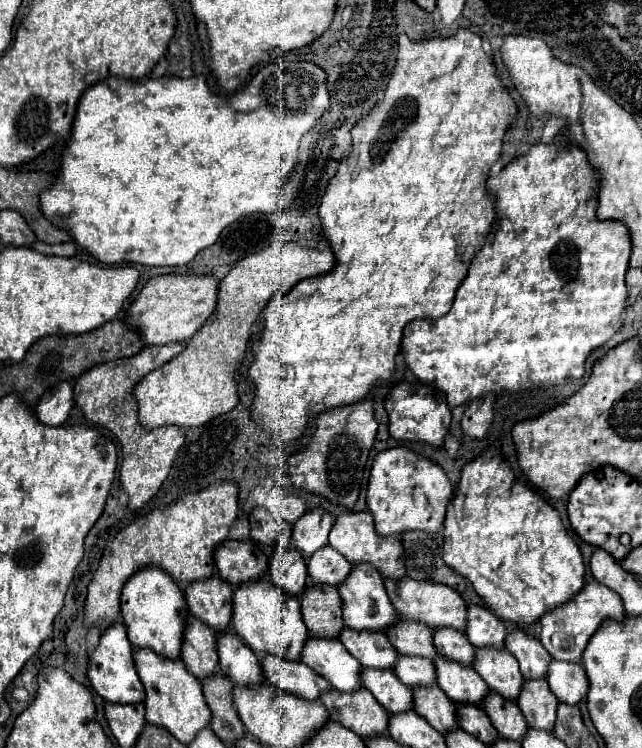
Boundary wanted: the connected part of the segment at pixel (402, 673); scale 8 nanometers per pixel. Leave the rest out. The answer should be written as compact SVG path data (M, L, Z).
M397 656L393 672L397 678L411 686L433 686L435 684L435 664L429 658L419 658L419 656Z

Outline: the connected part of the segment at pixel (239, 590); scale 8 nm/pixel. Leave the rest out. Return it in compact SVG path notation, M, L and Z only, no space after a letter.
M259 578L245 582L235 588L233 594L233 628L243 638L243 642L255 654L277 654L289 660L299 660L303 644L307 640L307 626L301 618L299 598L285 594L275 582Z

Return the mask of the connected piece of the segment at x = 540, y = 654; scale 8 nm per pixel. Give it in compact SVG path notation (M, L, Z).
M517 628L505 636L505 648L517 658L523 678L545 678L551 656L535 636Z

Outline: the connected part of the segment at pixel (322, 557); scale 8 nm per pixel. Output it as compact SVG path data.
M329 544L311 554L307 568L313 584L331 586L339 586L351 572L351 564L347 562L347 558L343 558L343 554Z

